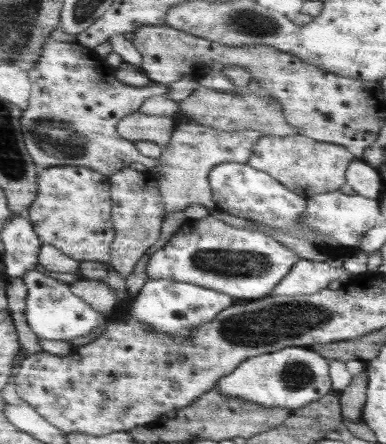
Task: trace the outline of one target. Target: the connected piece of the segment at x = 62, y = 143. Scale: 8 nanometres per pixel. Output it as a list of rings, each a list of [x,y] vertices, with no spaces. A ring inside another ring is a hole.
[[[47,42],[36,67],[28,72],[31,94],[27,109],[21,113],[23,141],[37,168],[87,167],[110,176],[137,162],[154,174],[158,158],[141,155],[134,142],[117,133],[117,124],[125,115],[138,111],[145,99],[166,96],[166,84],[130,87],[115,79],[115,71],[78,42]]]

